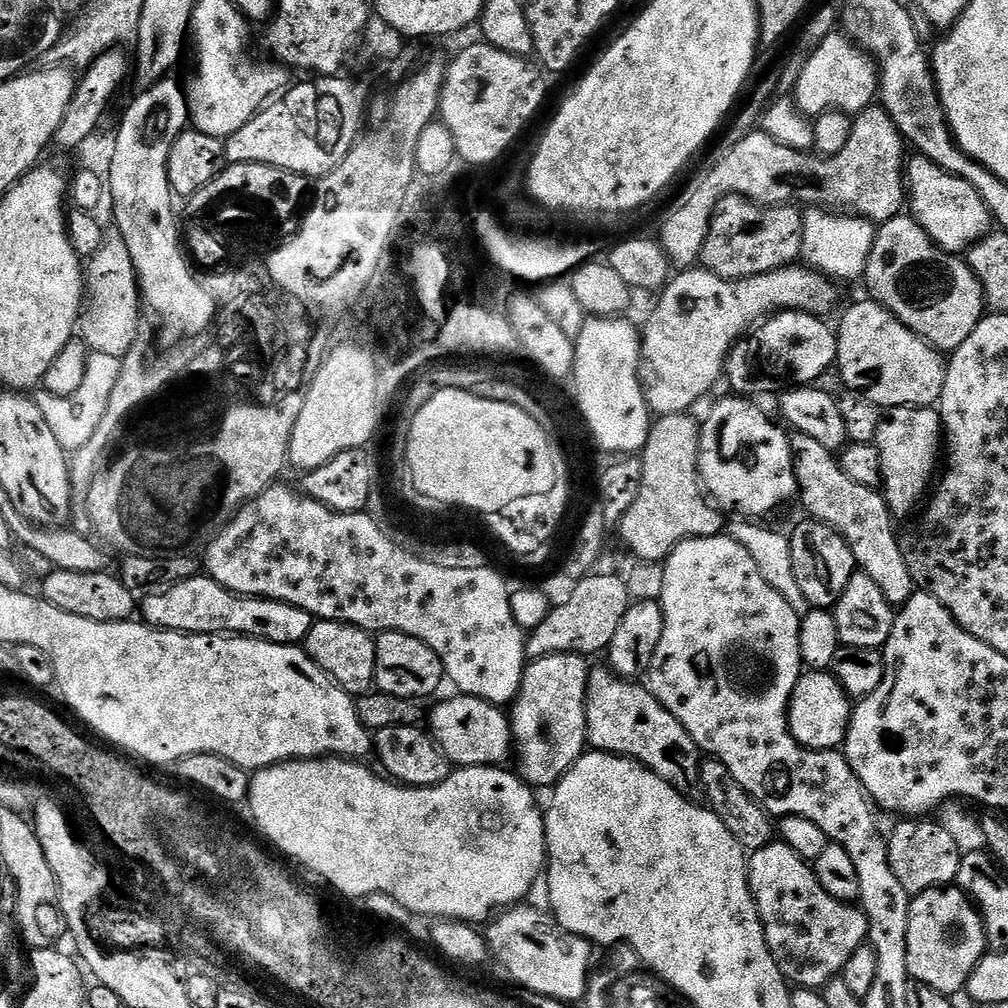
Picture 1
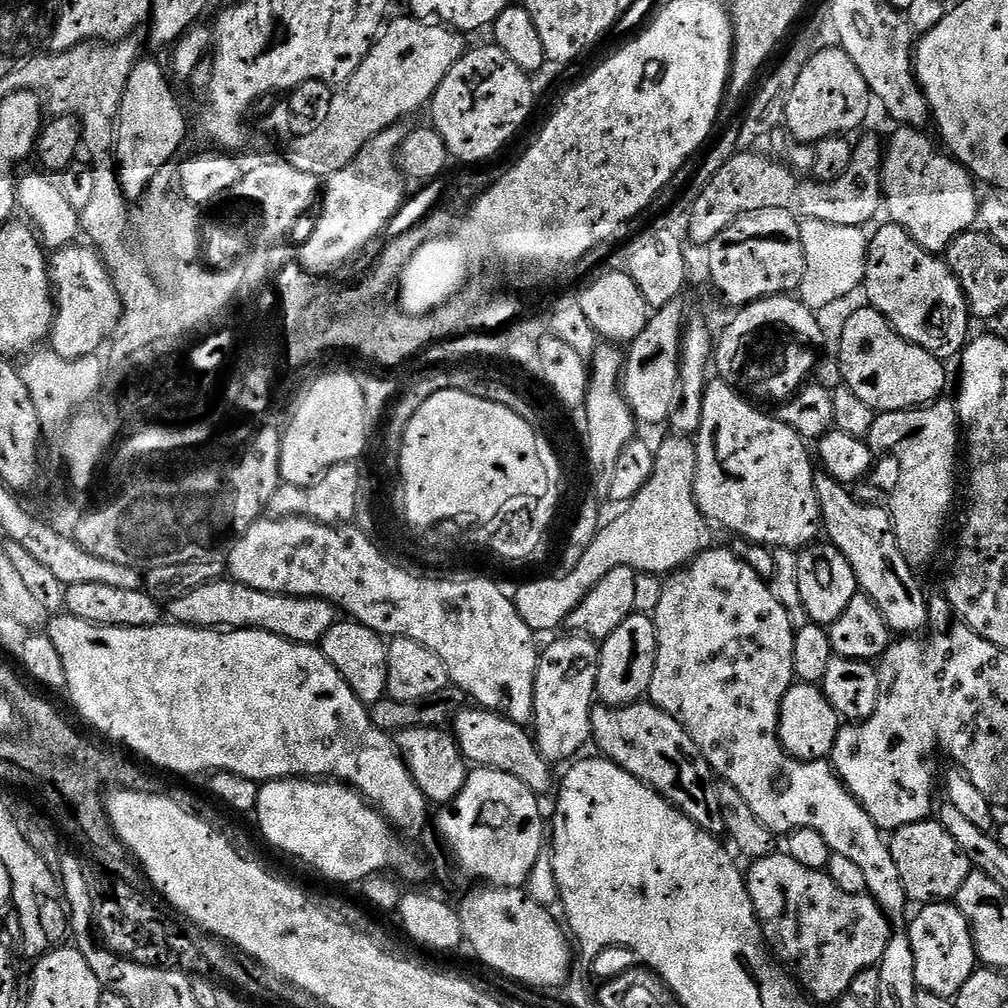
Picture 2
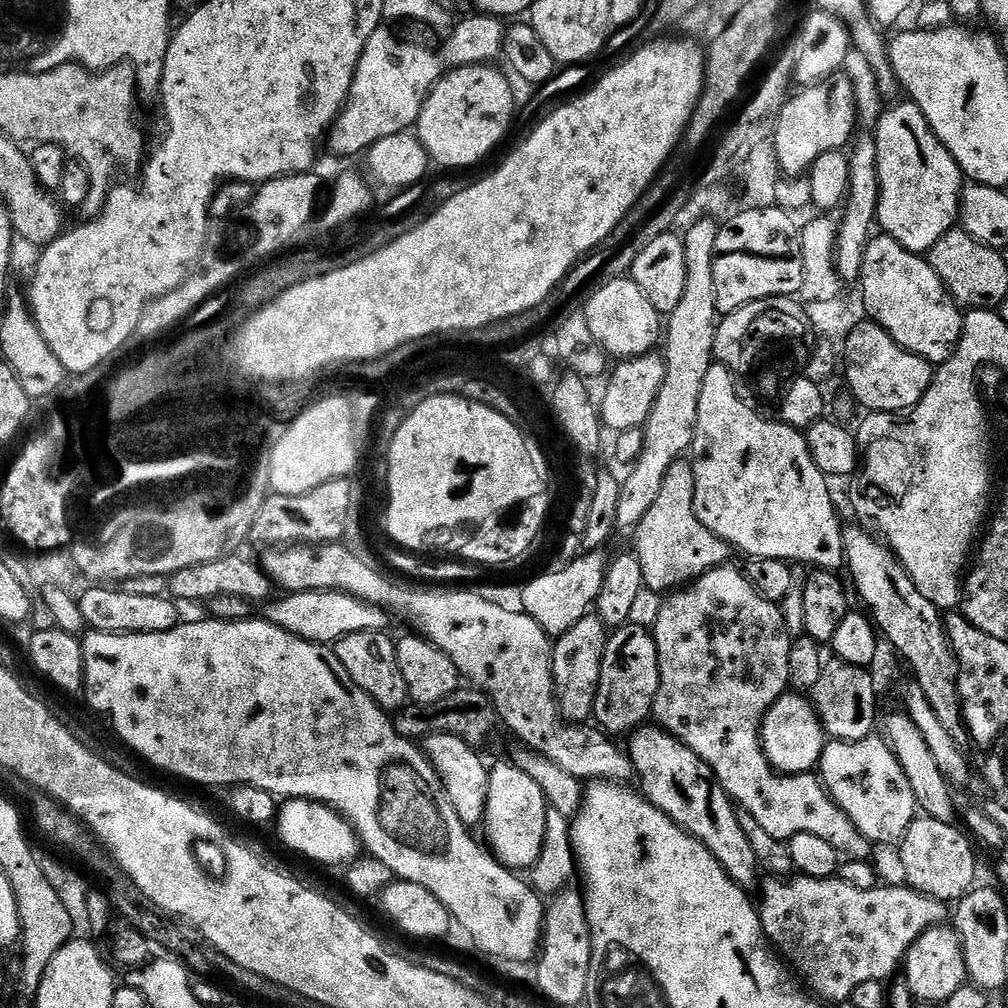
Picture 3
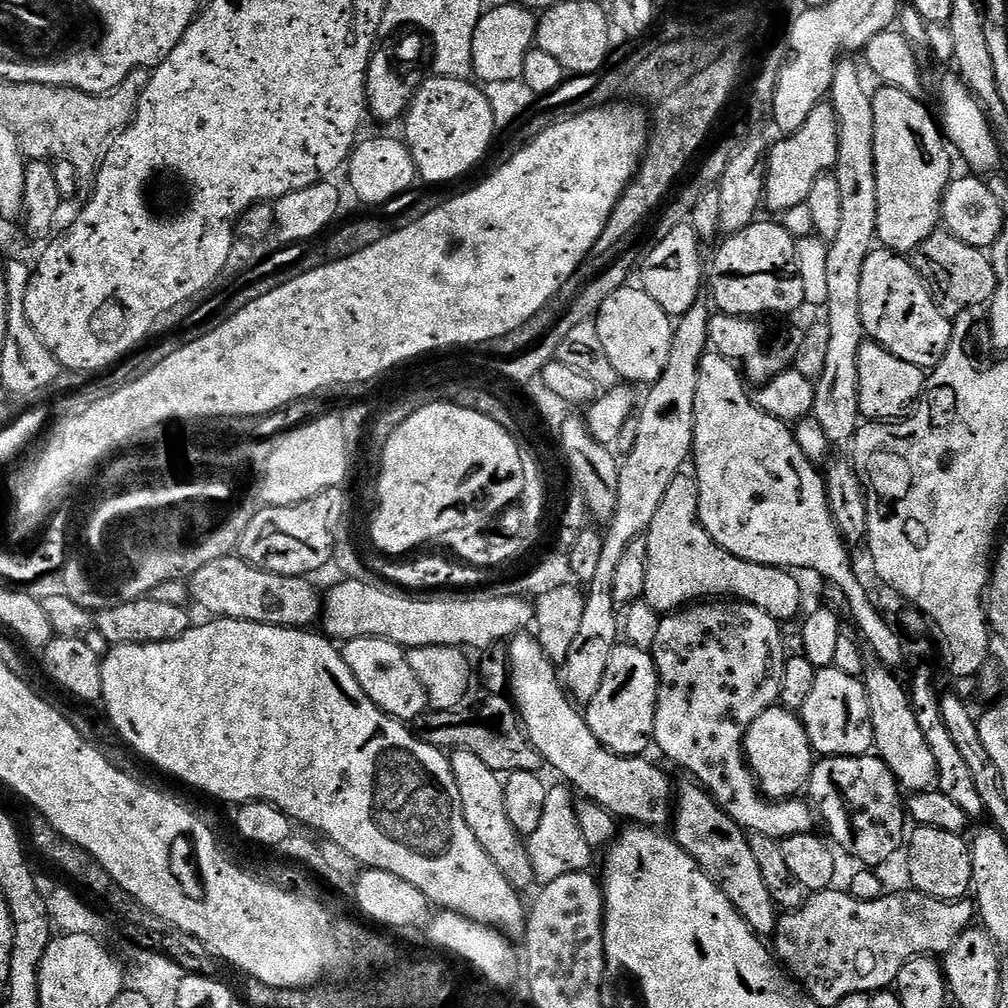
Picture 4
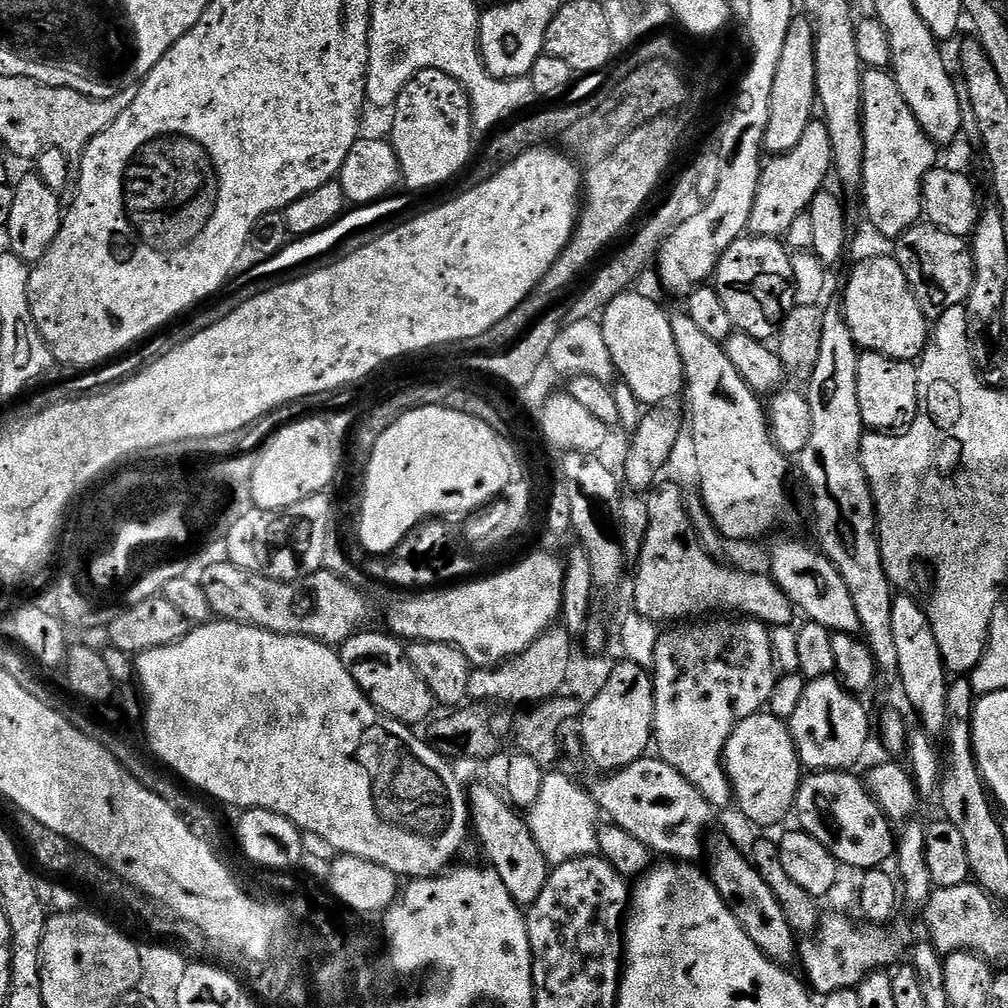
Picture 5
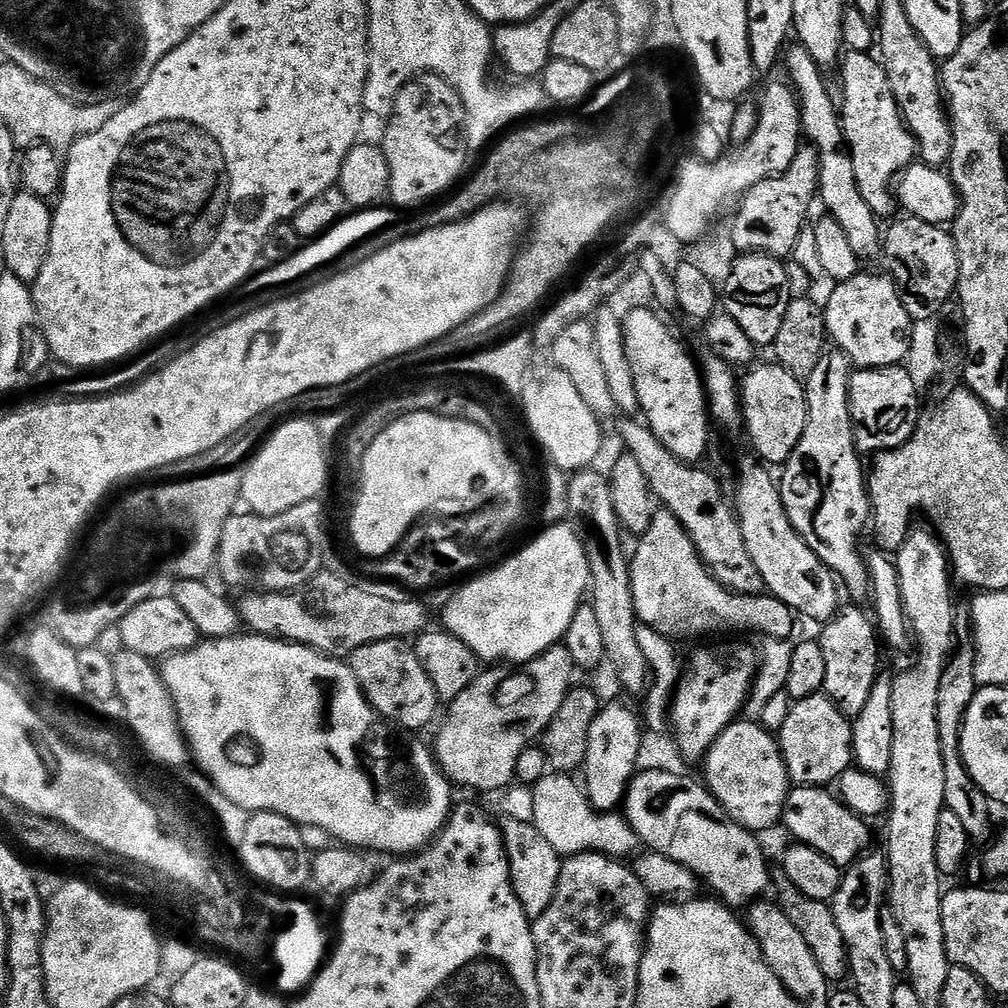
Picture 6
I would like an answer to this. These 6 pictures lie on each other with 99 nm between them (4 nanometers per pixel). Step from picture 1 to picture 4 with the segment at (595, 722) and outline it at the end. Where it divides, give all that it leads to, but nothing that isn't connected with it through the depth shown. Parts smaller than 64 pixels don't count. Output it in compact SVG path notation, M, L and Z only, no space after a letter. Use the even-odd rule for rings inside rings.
M687 782L674 792L674 839L677 844L698 862L698 866L710 877L730 898L730 902L738 910L738 914L751 926L752 931L761 938L768 938L775 933L778 909L774 898L770 898L770 890L766 890L766 881L762 878L754 854L750 851L748 832L739 828L718 806L718 802L708 793L707 788Z

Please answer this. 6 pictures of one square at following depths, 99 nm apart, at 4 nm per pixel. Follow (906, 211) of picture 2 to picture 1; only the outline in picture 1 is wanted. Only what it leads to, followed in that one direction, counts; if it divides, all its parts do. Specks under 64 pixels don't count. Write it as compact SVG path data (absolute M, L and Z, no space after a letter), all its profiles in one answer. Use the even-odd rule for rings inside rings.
M925 156L913 157L906 164L910 212L940 248L960 254L993 231L992 212L973 184L960 176L949 175Z

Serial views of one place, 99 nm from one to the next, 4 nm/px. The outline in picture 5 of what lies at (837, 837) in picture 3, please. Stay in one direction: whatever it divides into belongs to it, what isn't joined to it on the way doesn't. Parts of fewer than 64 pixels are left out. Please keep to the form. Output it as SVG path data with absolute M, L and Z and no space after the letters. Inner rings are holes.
M700 618L695 622L684 622L679 626L672 626L669 632L661 631L657 638L657 648L654 660L650 669L652 677L652 689L654 690L654 748L659 759L665 760L686 782L690 782L708 799L708 803L713 809L720 810L727 804L733 803L732 784L728 781L728 771L724 768L724 747L730 738L730 734L735 730L740 721L750 718L755 712L761 711L769 703L771 692L775 688L778 679L778 657L774 647L774 636L770 631L769 625L763 624L760 620L751 618Z

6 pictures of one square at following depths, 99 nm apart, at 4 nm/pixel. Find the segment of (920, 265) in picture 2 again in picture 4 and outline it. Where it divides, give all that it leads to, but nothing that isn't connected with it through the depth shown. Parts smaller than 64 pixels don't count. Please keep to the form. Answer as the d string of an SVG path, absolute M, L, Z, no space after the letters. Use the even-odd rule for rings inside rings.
M883 246L869 251L862 266L860 321L864 327L865 337L871 343L881 344L886 350L890 350L890 354L894 354L894 358L902 358L902 362L910 362L910 366L918 366L925 370L935 368L936 363L944 357L954 331L953 321L945 316L944 311L934 302L930 290L922 282L911 259L898 252L889 252Z

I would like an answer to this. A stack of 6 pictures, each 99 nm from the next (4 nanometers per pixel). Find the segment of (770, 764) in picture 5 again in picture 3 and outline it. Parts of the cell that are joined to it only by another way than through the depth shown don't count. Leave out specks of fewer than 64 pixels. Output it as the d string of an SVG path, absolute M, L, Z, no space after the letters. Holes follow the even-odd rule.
M803 695L780 696L778 702L774 702L774 706L770 706L770 710L764 715L760 727L760 745L764 748L764 756L777 773L786 776L811 773L819 765L825 743L826 733L816 715L816 705Z

